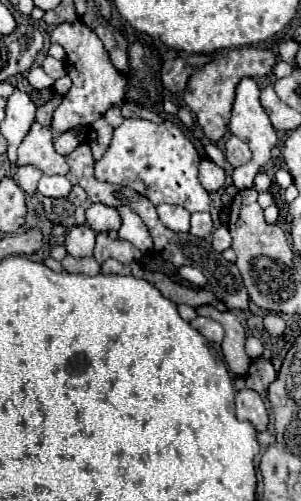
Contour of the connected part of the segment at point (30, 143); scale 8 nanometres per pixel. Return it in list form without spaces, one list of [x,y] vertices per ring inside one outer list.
[[[32,123],[28,135],[18,147],[18,165],[36,165],[44,171],[44,175],[66,175],[68,163],[62,155],[58,155],[52,147],[52,129]]]

